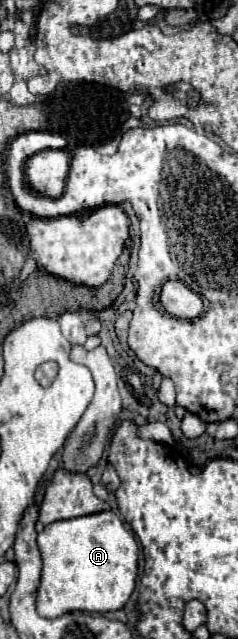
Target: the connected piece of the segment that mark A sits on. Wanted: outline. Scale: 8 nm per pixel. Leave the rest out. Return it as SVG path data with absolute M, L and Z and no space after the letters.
M114 512L48 524L36 538L42 554L42 576L36 590L36 610L44 618L66 612L120 610L134 592L138 574L138 544Z

